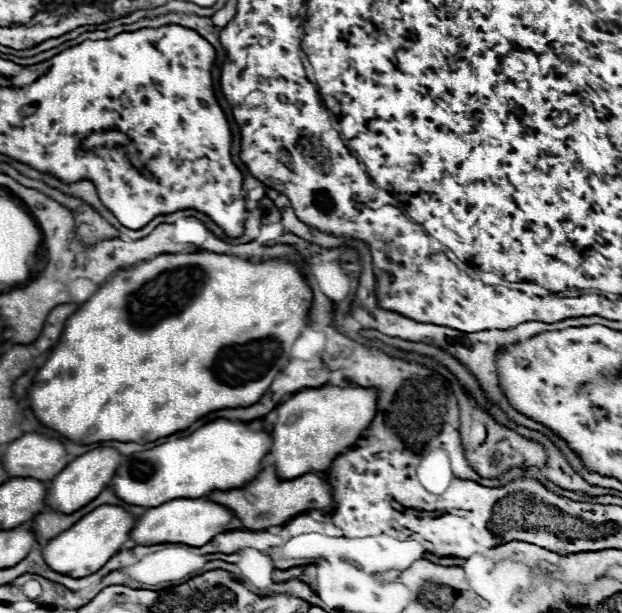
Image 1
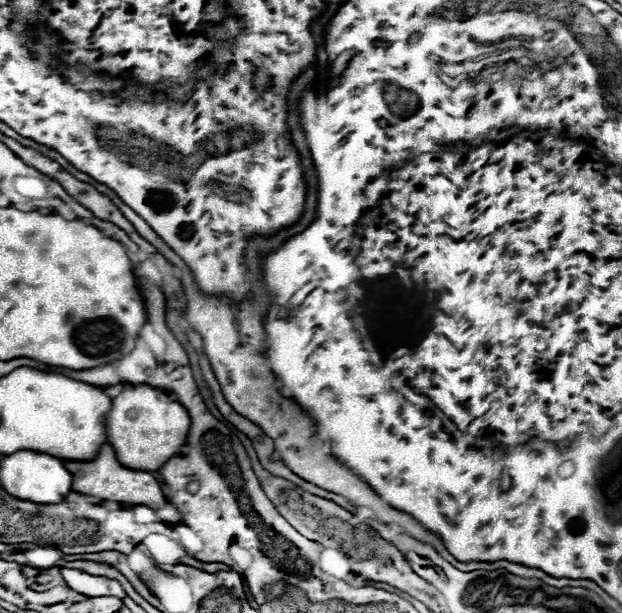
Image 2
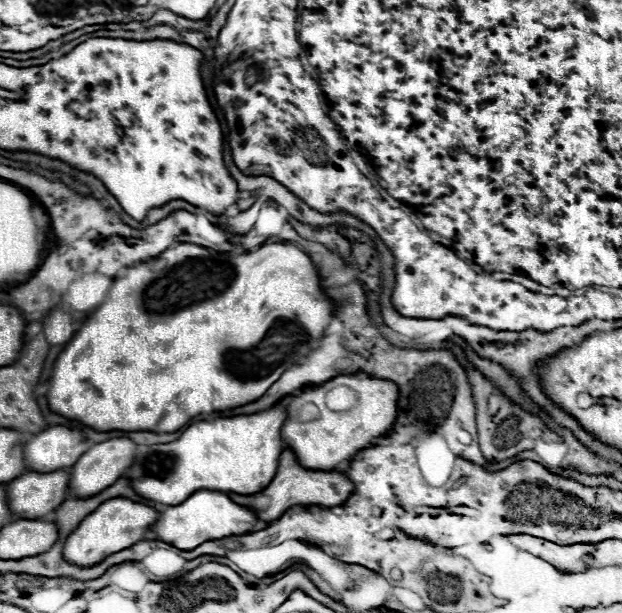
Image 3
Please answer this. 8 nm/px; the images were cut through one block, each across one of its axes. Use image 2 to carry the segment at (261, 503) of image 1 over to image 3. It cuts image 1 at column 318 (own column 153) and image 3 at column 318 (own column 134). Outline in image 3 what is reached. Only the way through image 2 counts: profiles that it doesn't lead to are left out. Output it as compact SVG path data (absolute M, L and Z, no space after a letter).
M284 450L280 454L278 460L278 470L276 476L272 478L272 482L268 484L268 488L264 488L262 492L258 492L258 498L266 498L268 506L260 512L256 512L256 518L262 522L272 522L276 518L280 518L288 508L292 506L300 506L300 504L320 504L320 506L340 506L344 504L350 494L352 494L354 486L352 482L342 474L342 472L322 472L322 470L306 470L296 462L296 456L290 450Z

